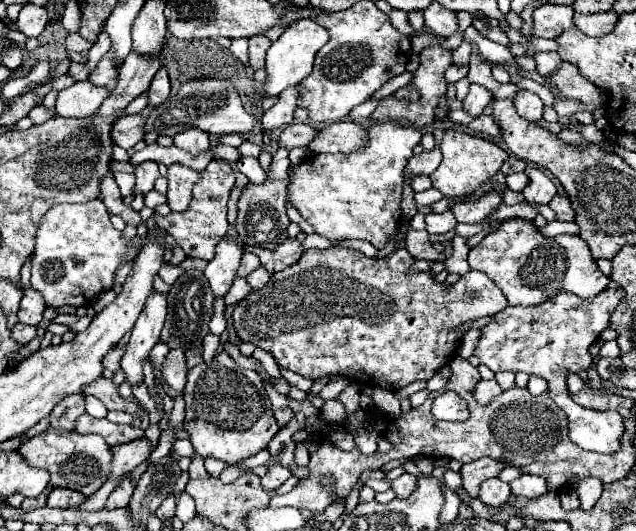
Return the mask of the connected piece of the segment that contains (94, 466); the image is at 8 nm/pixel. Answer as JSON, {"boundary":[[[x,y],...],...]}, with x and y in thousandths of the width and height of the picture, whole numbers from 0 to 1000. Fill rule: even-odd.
{"boundary":[[[75,806],[57,821],[35,821],[35,836],[25,847],[50,881],[79,889],[79,911],[85,919],[110,919],[135,938],[145,934],[173,896],[176,844],[167,840],[160,821],[129,821],[123,814],[101,814]]]}

